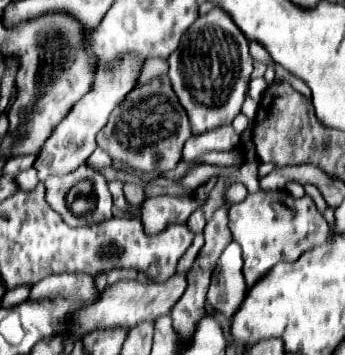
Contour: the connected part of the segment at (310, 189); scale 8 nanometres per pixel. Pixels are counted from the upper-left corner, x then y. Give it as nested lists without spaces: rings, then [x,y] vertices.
[[[306,184],[304,186],[304,188],[305,188],[306,194],[311,196],[311,198],[315,202],[318,210],[321,213],[323,213],[325,211],[325,209],[327,208],[327,204],[326,204],[324,198],[322,197],[322,195],[320,194],[319,190],[315,186],[312,186],[310,184]]]

